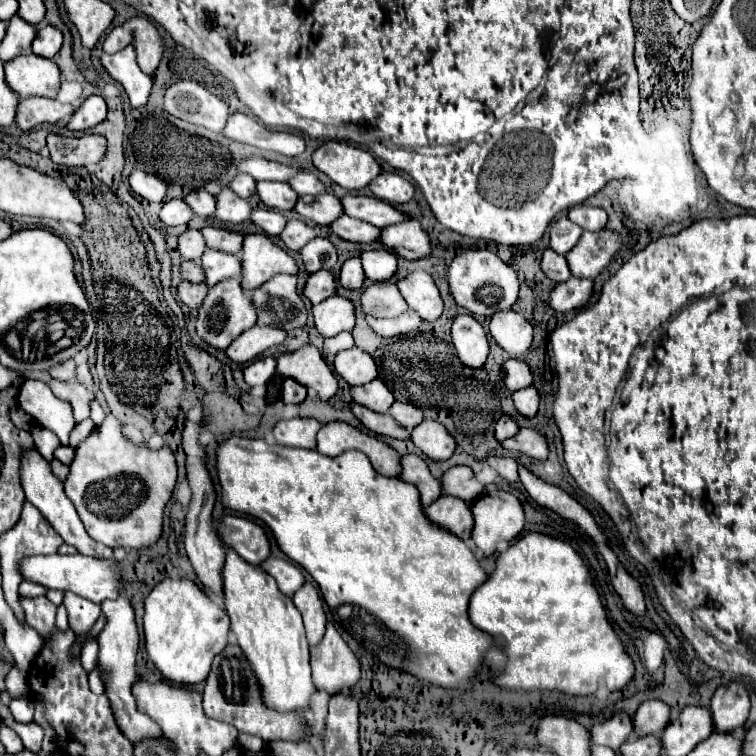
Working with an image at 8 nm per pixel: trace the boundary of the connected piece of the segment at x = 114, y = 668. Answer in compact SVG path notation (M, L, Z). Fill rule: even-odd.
M118 596L116 600L104 600L102 602L102 612L108 618L104 630L98 634L98 644L100 644L100 652L98 652L98 664L102 666L104 672L108 672L106 678L106 694L110 698L118 728L124 732L124 736L130 742L138 742L142 738L148 736L160 736L160 728L154 720L150 720L146 714L136 710L136 702L132 696L132 684L138 678L136 672L136 650L138 650L138 630L136 630L136 622L134 622L134 610L128 602L128 598Z

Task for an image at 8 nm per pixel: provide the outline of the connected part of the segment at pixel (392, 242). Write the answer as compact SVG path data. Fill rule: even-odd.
M408 220L382 228L380 244L406 260L420 260L432 254L430 236L428 232L424 232L424 228L420 228L418 220Z

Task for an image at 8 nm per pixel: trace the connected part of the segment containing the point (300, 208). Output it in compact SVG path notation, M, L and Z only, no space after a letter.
M328 192L320 196L300 196L294 210L302 214L308 222L320 226L330 226L332 220L344 214L344 208L340 208L340 198Z

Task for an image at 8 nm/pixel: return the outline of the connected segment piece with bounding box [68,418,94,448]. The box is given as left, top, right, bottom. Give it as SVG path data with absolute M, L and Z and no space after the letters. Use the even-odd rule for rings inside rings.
M88 418L88 420L84 420L84 422L80 422L74 430L72 430L72 434L70 434L70 448L76 448L80 442L84 442L88 436L90 436L90 432L94 430L94 422Z

